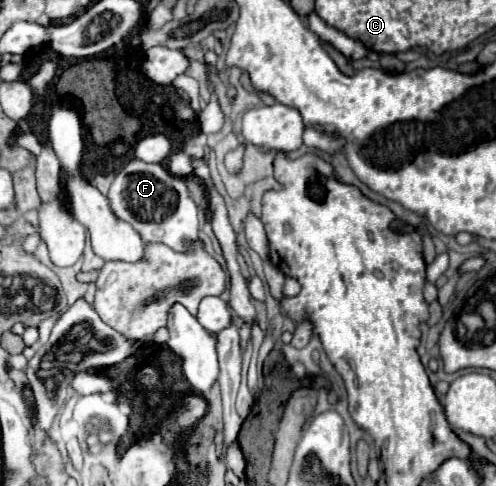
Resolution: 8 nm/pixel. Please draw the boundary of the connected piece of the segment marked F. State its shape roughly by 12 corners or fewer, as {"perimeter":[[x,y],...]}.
{"perimeter":[[130,160],[108,200],[144,242],[190,250],[198,208],[182,178]]}

